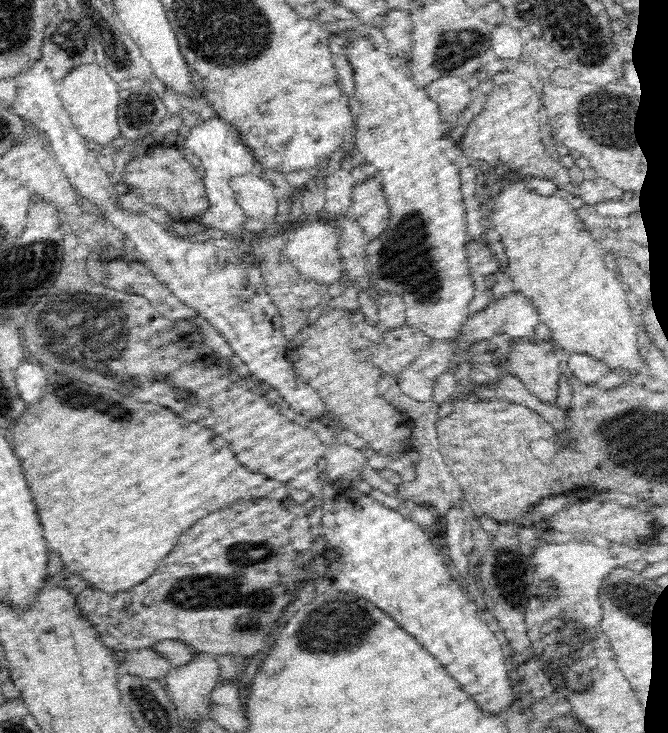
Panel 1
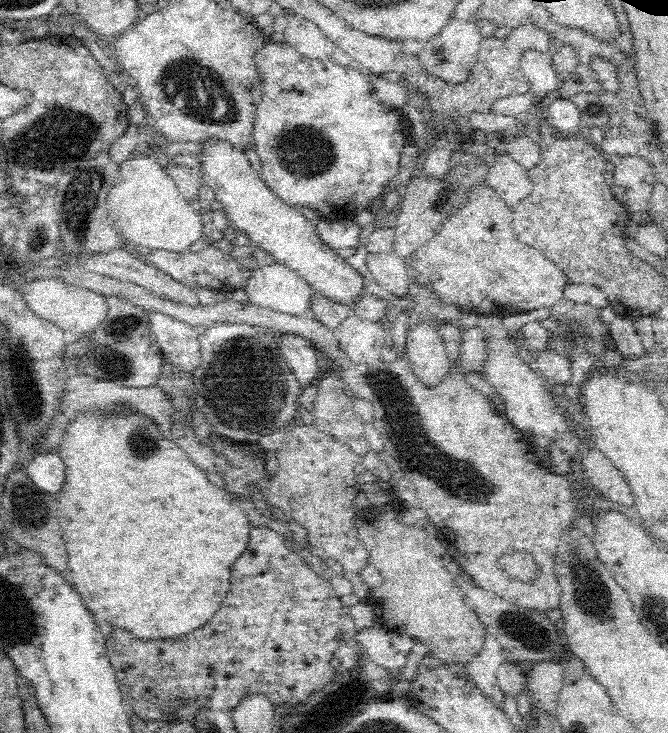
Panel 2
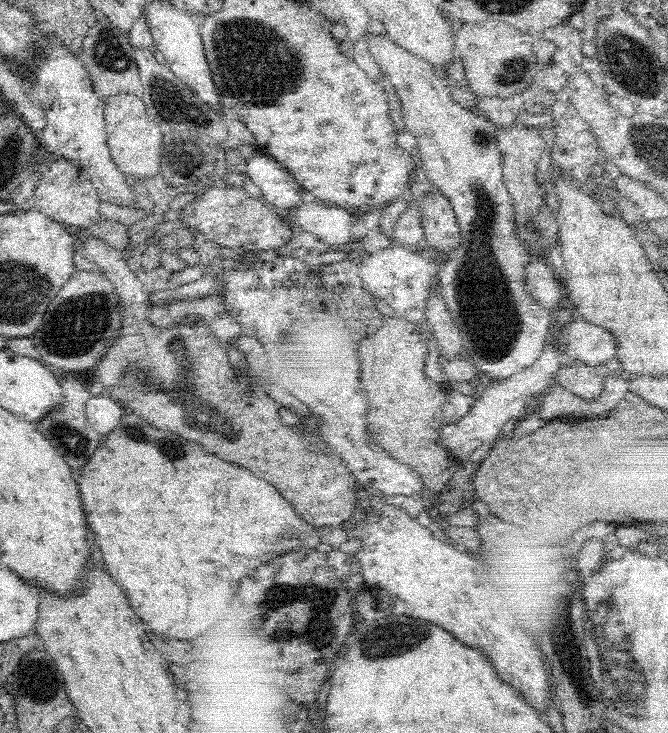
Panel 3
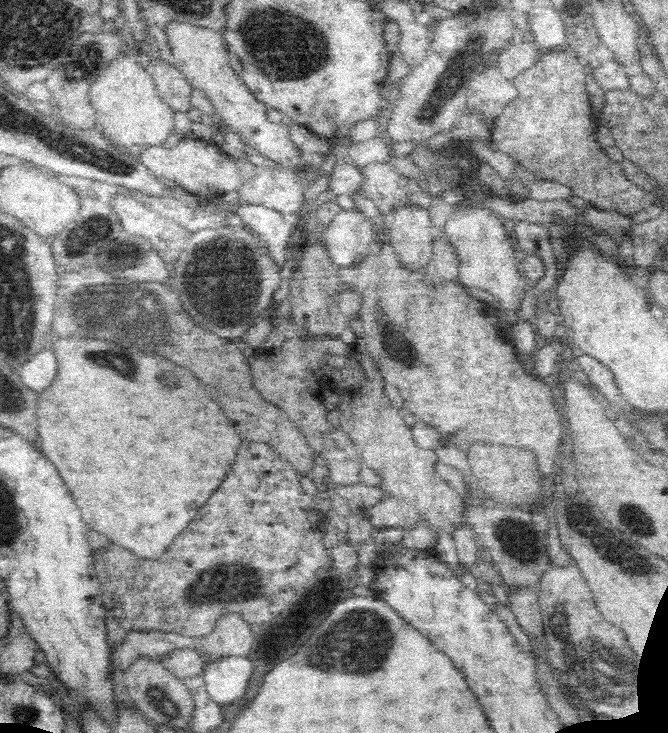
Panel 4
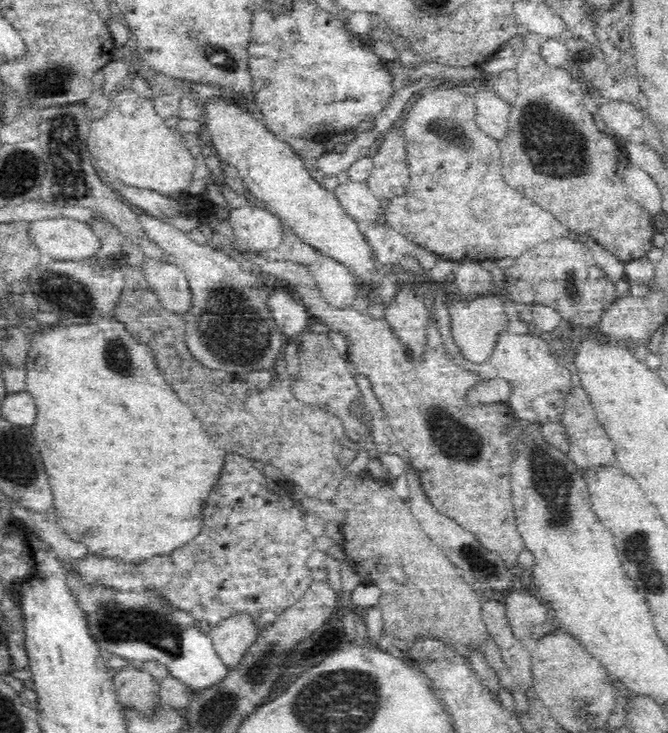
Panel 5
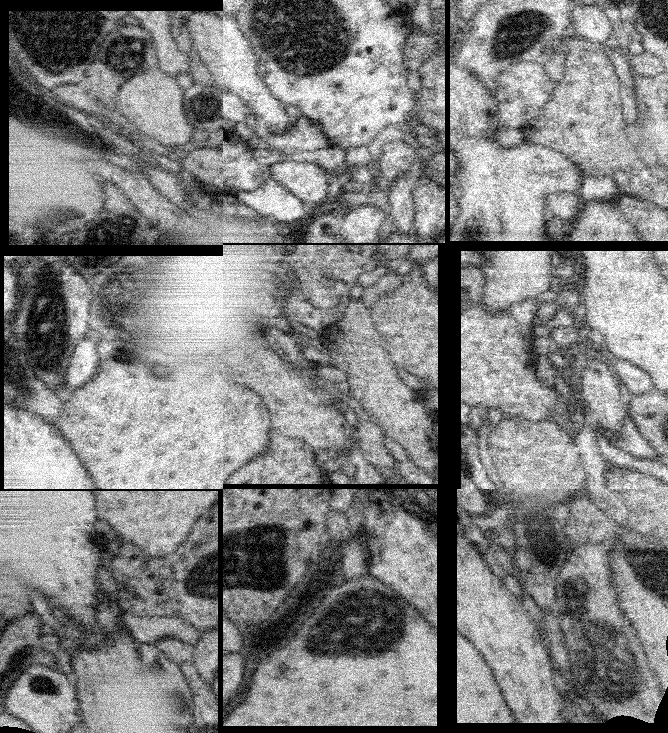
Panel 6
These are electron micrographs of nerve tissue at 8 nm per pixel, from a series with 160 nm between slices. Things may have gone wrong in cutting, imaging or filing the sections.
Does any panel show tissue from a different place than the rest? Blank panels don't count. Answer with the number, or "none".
none

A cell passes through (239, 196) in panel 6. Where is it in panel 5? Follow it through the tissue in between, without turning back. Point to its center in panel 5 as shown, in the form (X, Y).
(291, 316)

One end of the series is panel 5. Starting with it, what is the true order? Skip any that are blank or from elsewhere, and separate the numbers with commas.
5, 2, 4, 6, 1, 3

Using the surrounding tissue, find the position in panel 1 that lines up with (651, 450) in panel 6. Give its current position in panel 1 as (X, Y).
(604, 458)

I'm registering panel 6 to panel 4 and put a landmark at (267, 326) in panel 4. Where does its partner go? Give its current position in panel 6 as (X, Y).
(273, 303)

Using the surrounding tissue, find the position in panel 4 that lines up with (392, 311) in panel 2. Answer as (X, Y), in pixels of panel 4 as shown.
(374, 211)

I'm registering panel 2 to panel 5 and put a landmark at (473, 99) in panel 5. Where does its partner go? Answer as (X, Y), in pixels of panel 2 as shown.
(487, 158)

